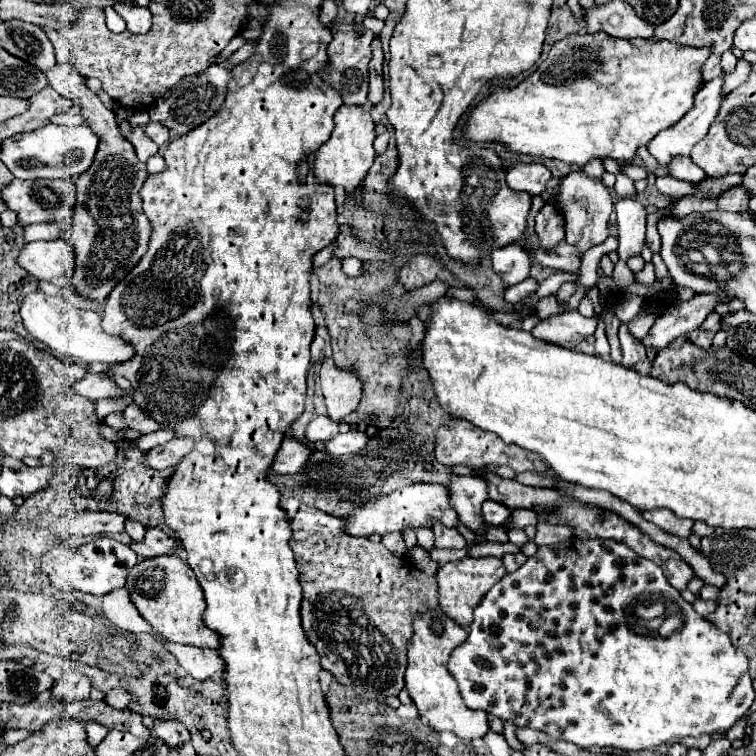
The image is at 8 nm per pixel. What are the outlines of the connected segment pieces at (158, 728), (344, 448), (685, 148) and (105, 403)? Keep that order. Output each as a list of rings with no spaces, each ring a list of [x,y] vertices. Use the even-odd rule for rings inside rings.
[[[167,718],[153,720],[151,734],[161,736],[161,740],[165,740],[173,750],[175,750],[181,742],[189,740],[189,730],[185,728],[185,724],[179,722],[179,720],[167,720]]]
[[[351,430],[347,434],[337,434],[333,440],[325,442],[325,448],[329,454],[349,454],[359,452],[367,442],[367,436],[359,430]]]
[[[727,50],[727,52],[721,56],[723,74],[721,74],[719,78],[713,78],[713,80],[709,80],[709,82],[703,84],[703,88],[701,88],[701,90],[697,92],[697,96],[695,96],[695,106],[693,106],[693,110],[689,110],[673,128],[667,128],[665,132],[661,132],[661,136],[657,136],[657,140],[649,142],[649,152],[659,160],[661,166],[667,166],[669,160],[671,160],[673,156],[677,156],[677,154],[685,154],[685,156],[687,156],[687,154],[691,152],[691,148],[693,148],[699,140],[705,138],[705,134],[709,132],[711,122],[713,122],[715,116],[719,114],[719,108],[721,108],[723,100],[727,98],[727,94],[723,92],[723,80],[725,80],[727,74],[731,74],[731,72],[735,70],[735,64],[737,64],[737,58],[733,56],[731,50]]]
[[[97,400],[95,402],[97,404],[97,408],[95,408],[95,414],[99,416],[99,418],[105,418],[107,414],[111,414],[111,412],[123,412],[123,404],[119,404],[119,402],[113,402],[113,400]]]

